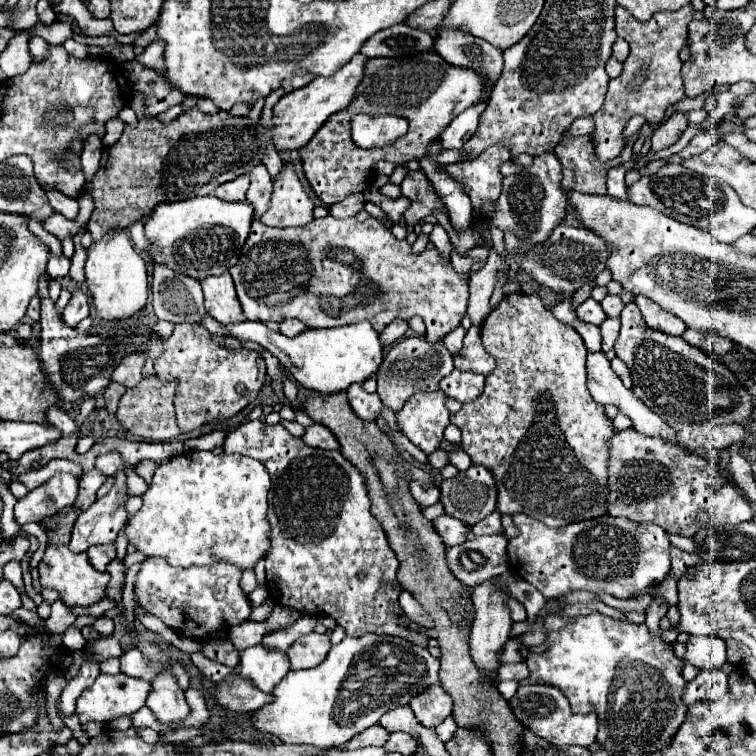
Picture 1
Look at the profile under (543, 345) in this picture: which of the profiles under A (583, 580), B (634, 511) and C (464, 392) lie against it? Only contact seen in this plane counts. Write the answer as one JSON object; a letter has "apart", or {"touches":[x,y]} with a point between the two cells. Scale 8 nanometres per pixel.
{"A":{"touches":[556,527]},"B":{"touches":[607,470]},"C":{"touches":[479,394]}}

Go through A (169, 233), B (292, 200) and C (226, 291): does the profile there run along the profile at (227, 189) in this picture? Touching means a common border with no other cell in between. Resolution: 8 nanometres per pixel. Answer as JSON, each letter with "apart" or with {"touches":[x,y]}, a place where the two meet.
{"A":{"touches":[227,200]},"B":"apart","C":"apart"}

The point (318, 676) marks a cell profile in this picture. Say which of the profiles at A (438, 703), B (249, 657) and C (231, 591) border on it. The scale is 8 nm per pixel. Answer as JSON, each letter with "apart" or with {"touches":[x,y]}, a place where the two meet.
{"A":{"touches":[422,691]},"B":{"touches":[281,679]},"C":"apart"}

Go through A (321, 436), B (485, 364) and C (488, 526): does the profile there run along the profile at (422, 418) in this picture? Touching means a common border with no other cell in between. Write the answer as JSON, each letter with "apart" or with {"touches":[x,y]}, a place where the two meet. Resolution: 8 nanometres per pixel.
{"A":"apart","B":"apart","C":"apart"}

